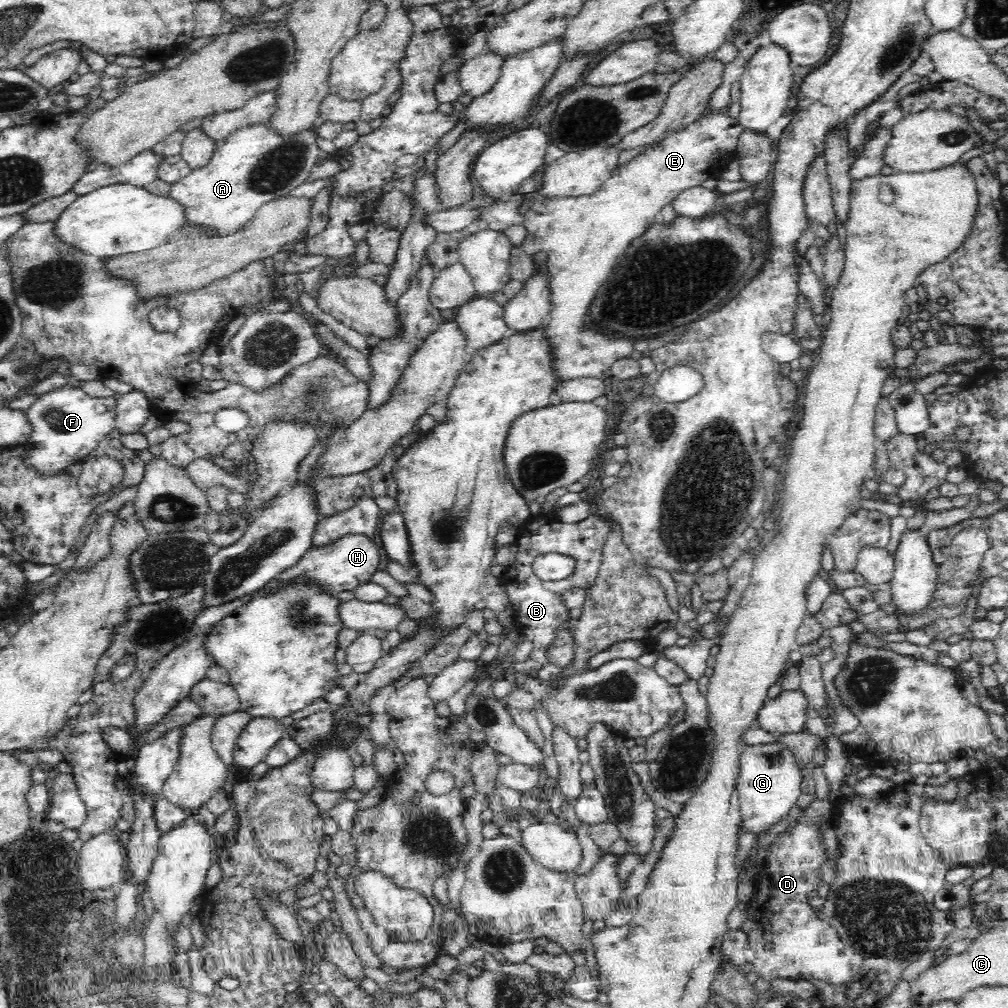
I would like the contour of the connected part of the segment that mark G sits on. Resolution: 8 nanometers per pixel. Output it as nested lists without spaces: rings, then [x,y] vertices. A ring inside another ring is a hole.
[[[784,744],[748,746],[740,756],[737,791],[740,801],[741,828],[756,838],[785,818],[802,794],[804,778],[792,752]]]

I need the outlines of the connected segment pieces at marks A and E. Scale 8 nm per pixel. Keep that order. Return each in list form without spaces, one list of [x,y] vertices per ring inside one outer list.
[[[252,124],[233,130],[225,139],[215,146],[211,157],[204,166],[192,169],[190,174],[171,183],[169,194],[186,205],[186,224],[202,223],[212,229],[218,229],[220,235],[225,235],[244,226],[260,210],[266,202],[288,195],[296,186],[308,180],[310,170],[318,163],[323,154],[318,146],[318,133],[316,127],[305,128],[295,133],[284,135],[278,133],[274,127],[266,124]]]
[[[727,110],[706,111],[686,126],[668,131],[659,141],[638,146],[640,153],[620,164],[612,170],[608,180],[598,190],[587,195],[556,195],[544,197],[533,196],[523,211],[523,226],[528,234],[520,245],[526,254],[540,251],[548,255],[548,277],[552,287],[553,310],[549,313],[546,323],[546,333],[550,337],[550,345],[554,345],[556,355],[556,371],[559,380],[583,377],[606,379],[611,376],[611,366],[618,359],[630,356],[634,350],[634,340],[623,336],[604,336],[599,332],[586,329],[583,324],[585,312],[594,298],[598,287],[609,275],[612,266],[622,258],[628,243],[641,235],[647,226],[659,219],[659,213],[664,206],[682,194],[684,190],[702,186],[704,180],[720,178],[720,171],[737,156],[737,144],[740,134],[745,128],[739,125],[736,118],[728,116]]]

